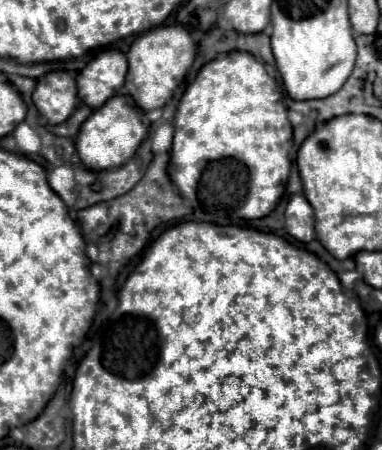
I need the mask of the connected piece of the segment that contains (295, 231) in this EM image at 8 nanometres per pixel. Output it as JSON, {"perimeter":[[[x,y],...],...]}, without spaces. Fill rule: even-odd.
{"perimeter":[[[295,194],[289,198],[287,210],[285,210],[285,222],[287,222],[285,228],[293,238],[301,242],[311,242],[315,238],[313,208],[303,194]]]}

